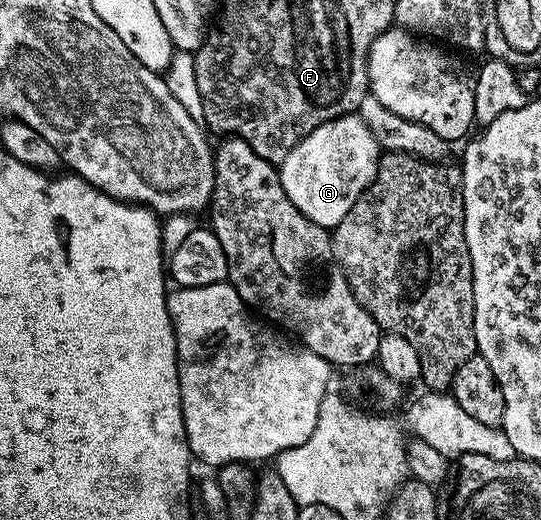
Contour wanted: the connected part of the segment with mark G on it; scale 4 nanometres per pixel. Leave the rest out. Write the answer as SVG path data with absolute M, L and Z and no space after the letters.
M357 114L337 116L304 137L280 162L282 185L296 210L322 228L333 230L352 210L352 202L374 180L380 149L374 131Z

